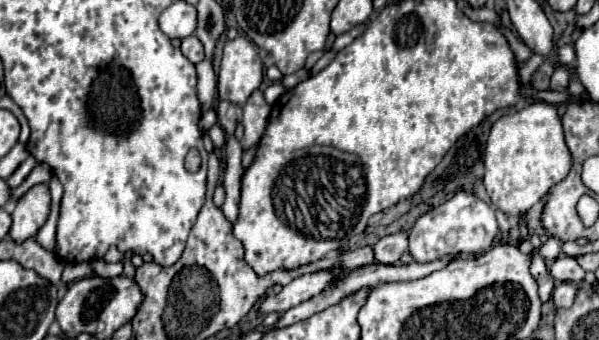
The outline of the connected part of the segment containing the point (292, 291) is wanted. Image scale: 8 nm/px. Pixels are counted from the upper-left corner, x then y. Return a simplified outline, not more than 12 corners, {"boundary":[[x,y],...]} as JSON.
{"boundary":[[340,269],[296,277],[258,313],[284,313],[322,293]]}

